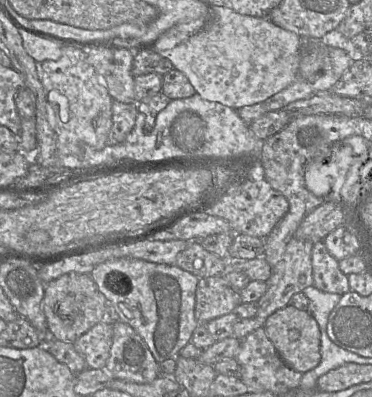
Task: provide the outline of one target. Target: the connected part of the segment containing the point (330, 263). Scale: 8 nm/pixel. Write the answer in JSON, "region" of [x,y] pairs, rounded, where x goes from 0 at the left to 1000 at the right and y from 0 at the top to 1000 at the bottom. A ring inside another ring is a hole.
{"region":[[[871,607],[844,612],[836,635],[841,718],[871,736],[922,743],[941,733],[938,708],[911,675],[911,657],[887,640]]]}

